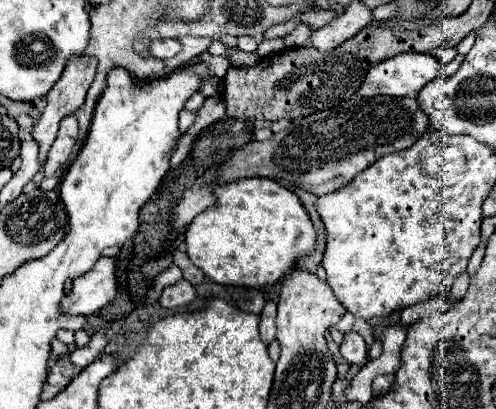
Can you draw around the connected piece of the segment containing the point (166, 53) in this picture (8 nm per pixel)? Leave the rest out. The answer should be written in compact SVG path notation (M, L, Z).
M154 40L150 44L150 56L158 60L168 60L180 52L178 40Z

